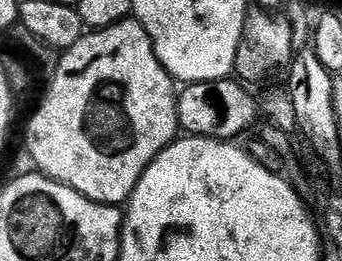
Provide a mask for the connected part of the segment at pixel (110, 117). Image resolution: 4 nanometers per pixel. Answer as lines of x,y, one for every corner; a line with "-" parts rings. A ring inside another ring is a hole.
137,20
117,22
103,30
90,30
83,33
82,38
76,40
76,44
72,44
72,48
65,50
59,58
62,59
59,60
58,67
54,70
54,79
50,82
50,91
47,92
42,107
31,116
30,123
26,126
26,150
30,153
31,160
38,165
35,167
47,178
55,178
57,182
70,186
93,202
102,202
105,206
121,207
129,202
130,193
136,188
140,176
144,176
148,164
152,164
152,160
156,160
156,156
160,156
160,152
164,152
164,148
168,148
179,137
179,91
174,90
174,86
176,87
175,79
171,78
169,72
160,64
148,32

